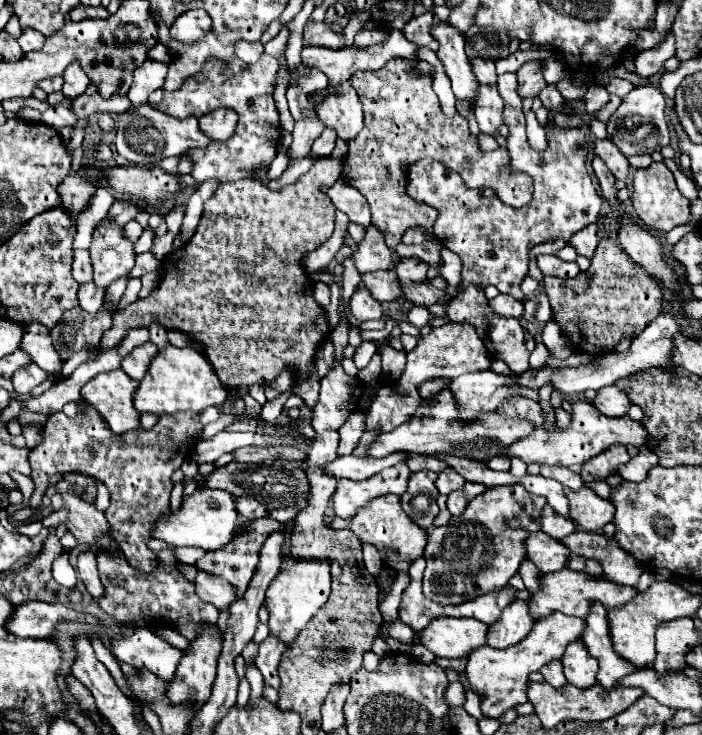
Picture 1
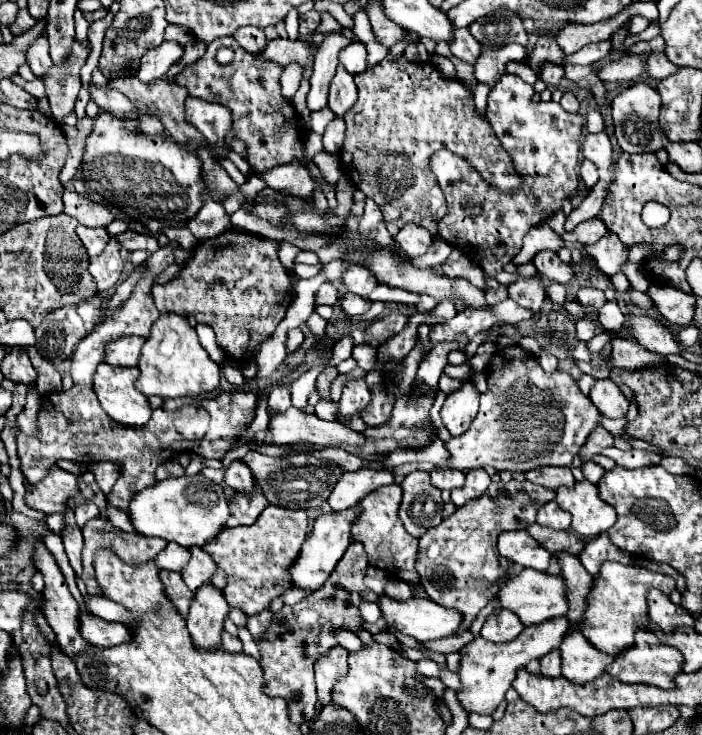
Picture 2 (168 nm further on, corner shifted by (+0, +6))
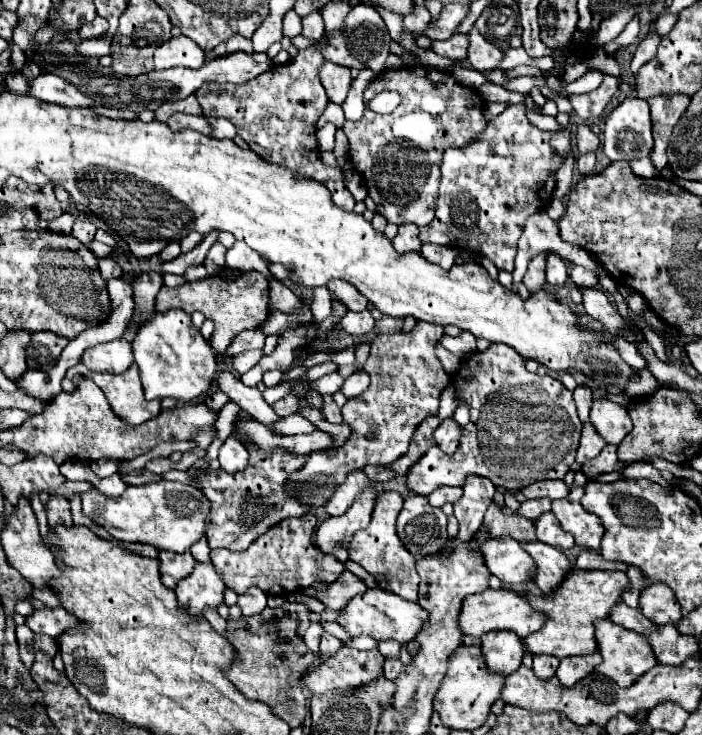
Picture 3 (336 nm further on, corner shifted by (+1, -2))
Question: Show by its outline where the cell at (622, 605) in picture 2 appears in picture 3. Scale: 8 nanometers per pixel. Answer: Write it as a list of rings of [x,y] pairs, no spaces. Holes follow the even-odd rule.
[[[571,569],[571,575],[563,579],[563,583],[549,595],[533,595],[533,593],[519,593],[523,595],[535,611],[541,611],[545,619],[545,627],[537,633],[531,633],[523,639],[523,645],[531,653],[549,653],[557,655],[559,659],[569,655],[589,655],[597,651],[595,643],[595,619],[605,619],[609,609],[621,601],[621,593],[625,591],[629,579],[621,571],[579,571]]]

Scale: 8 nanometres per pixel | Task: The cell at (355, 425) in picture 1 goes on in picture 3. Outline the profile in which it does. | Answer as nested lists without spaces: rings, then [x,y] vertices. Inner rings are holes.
[[[357,371],[345,379],[341,391],[347,395],[347,399],[351,399],[351,397],[361,395],[367,387],[369,387],[369,375],[365,371]]]

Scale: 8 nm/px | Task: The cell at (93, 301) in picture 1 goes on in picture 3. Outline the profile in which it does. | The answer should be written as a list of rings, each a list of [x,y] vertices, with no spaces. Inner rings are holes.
[[[111,257],[99,259],[99,269],[101,269],[101,277],[103,277],[105,281],[109,281],[109,279],[115,279],[115,277],[121,277],[121,275],[123,275],[121,267],[119,267],[119,265],[115,263],[115,259],[111,259]]]

